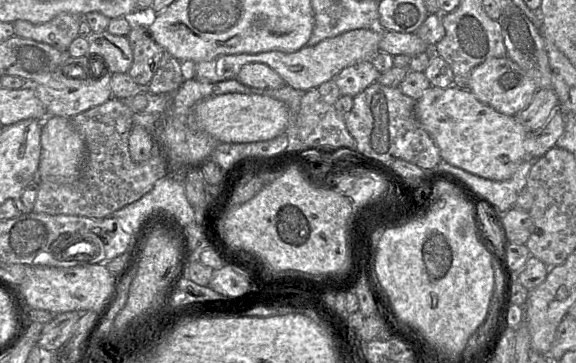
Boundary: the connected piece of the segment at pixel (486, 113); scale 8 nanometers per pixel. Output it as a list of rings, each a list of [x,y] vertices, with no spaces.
[[[455,85],[447,88],[431,86],[416,101],[415,113],[422,127],[439,148],[443,163],[456,166],[485,179],[505,181],[510,179],[520,165],[528,160],[524,149],[524,141],[529,134],[526,129],[514,116],[499,113],[482,103],[469,89]]]

